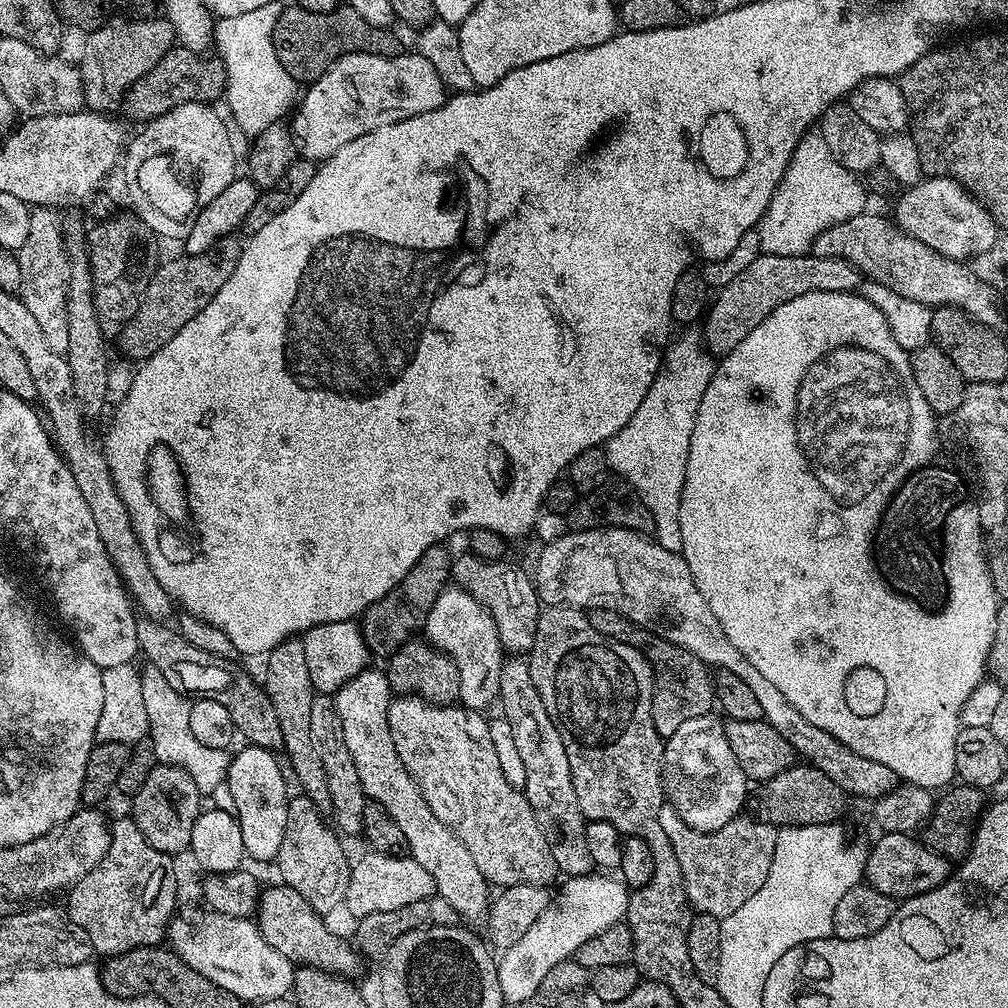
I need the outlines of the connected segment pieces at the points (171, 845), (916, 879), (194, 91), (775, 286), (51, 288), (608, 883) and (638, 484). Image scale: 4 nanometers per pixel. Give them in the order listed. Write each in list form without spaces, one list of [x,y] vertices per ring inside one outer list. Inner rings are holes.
[[[157,763],[155,768],[150,770],[146,782],[131,797],[130,815],[132,821],[142,830],[146,842],[154,846],[154,850],[177,854],[176,852],[187,853],[192,846],[192,835],[194,834],[194,822],[198,822],[202,811],[202,794],[198,786],[194,786],[194,778],[186,774],[173,764]]]
[[[885,832],[877,837],[864,858],[864,880],[869,888],[878,890],[878,894],[903,902],[947,882],[950,875],[948,857],[927,848],[923,839],[907,832]]]
[[[176,46],[161,60],[157,60],[145,76],[139,76],[137,80],[132,81],[128,95],[124,97],[122,112],[132,120],[147,122],[183,104],[216,102],[219,96],[221,99],[225,95],[227,87],[228,74],[222,59],[212,54],[201,55],[199,52]]]
[[[761,254],[742,274],[719,289],[711,301],[703,323],[702,340],[709,353],[723,358],[728,355],[754,326],[758,326],[782,302],[811,292],[856,292],[862,283],[860,272],[842,258],[818,258],[811,254],[802,256],[766,256]]]
[[[48,206],[31,209],[30,230],[23,233],[20,249],[15,249],[18,266],[21,267],[20,299],[34,314],[50,349],[65,353],[69,345],[67,321],[67,284],[70,282],[71,260],[64,245],[62,216]]]
[[[615,875],[570,876],[563,882],[565,884],[561,886],[560,894],[553,895],[546,910],[538,914],[538,922],[534,922],[522,939],[514,942],[514,946],[503,949],[499,957],[498,982],[504,988],[504,998],[509,1005],[522,1006],[535,997],[536,990],[543,989],[546,974],[550,974],[553,966],[558,966],[558,962],[563,960],[573,959],[576,951],[590,942],[590,938],[625,919],[630,889]]]
[[[684,336],[681,340],[673,339],[664,353],[660,365],[660,373],[654,378],[650,390],[634,410],[630,422],[608,439],[604,453],[608,459],[608,467],[616,472],[623,483],[628,484],[642,498],[646,510],[652,515],[652,532],[657,544],[671,552],[683,553],[682,526],[680,525],[680,503],[682,502],[682,486],[686,482],[686,462],[690,454],[690,434],[694,434],[694,422],[698,418],[698,406],[702,406],[702,394],[706,394],[706,386],[710,386],[712,375],[716,373],[717,361],[706,351],[701,337]]]

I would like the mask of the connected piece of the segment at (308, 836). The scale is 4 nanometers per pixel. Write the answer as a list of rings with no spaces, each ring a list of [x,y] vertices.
[[[297,794],[289,799],[286,834],[282,834],[282,846],[274,864],[275,867],[280,867],[279,879],[298,890],[298,894],[302,894],[306,902],[310,902],[314,911],[321,914],[329,914],[328,912],[334,911],[336,907],[339,909],[346,898],[350,859],[348,860],[347,854],[344,853],[339,839],[341,840],[341,837],[334,831],[325,813],[319,812],[308,796]]]

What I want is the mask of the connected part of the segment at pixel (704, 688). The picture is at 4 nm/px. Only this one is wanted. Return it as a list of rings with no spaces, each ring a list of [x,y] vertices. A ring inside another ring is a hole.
[[[597,608],[588,616],[590,626],[598,630],[598,634],[616,640],[619,644],[629,644],[643,651],[644,657],[652,666],[654,691],[652,694],[652,717],[658,734],[665,738],[673,736],[682,726],[682,722],[690,722],[690,718],[707,716],[714,708],[714,676],[709,665],[704,664],[690,650],[682,650],[682,646],[674,646],[670,641],[639,628],[630,623],[624,616],[611,612],[609,608]]]

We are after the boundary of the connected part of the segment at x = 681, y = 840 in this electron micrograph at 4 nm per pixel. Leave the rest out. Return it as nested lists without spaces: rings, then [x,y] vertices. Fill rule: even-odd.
[[[667,802],[664,803],[658,814],[658,822],[662,822],[662,830],[666,830],[666,838],[670,838],[670,846],[674,846],[678,866],[682,866],[685,893],[691,907],[696,912],[705,912],[711,916],[723,918],[734,914],[734,910],[738,910],[738,906],[750,902],[750,898],[754,898],[754,894],[758,894],[758,890],[762,890],[762,886],[770,874],[770,866],[774,862],[777,829],[773,825],[763,824],[756,819],[755,815],[741,814],[730,822],[726,822],[726,826],[722,826],[722,830],[699,832],[686,826],[686,822],[680,817],[678,810],[674,810],[672,805]]]

